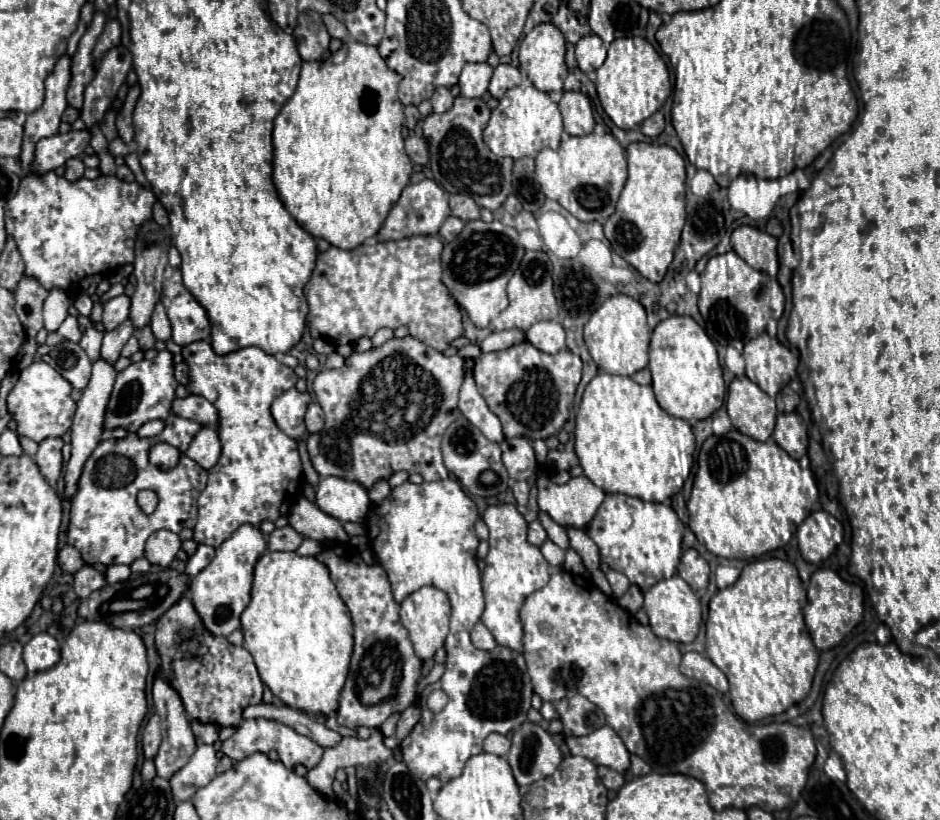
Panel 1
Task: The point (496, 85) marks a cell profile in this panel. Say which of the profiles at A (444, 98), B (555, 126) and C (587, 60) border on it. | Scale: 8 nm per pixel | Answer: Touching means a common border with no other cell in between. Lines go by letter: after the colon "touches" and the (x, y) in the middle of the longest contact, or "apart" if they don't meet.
A: apart
B: touches (511, 88)
C: apart

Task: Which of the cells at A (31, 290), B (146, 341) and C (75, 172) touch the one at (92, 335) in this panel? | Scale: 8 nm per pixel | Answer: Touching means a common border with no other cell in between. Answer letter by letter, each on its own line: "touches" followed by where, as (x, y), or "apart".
A: apart
B: apart
C: apart

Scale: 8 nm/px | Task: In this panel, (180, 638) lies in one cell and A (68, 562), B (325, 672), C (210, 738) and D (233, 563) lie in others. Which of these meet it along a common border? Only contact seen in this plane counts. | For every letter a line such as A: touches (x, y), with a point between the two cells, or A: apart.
A: apart
B: touches (256, 666)
C: touches (205, 723)
D: touches (203, 620)

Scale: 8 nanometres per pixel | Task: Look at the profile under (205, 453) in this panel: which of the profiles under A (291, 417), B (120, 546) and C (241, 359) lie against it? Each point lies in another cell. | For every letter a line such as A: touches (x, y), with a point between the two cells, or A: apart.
A: apart
B: touches (189, 456)
C: touches (221, 448)

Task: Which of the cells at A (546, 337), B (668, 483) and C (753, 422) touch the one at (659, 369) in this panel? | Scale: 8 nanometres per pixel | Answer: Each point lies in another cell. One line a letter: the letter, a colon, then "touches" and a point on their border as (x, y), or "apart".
A: apart
B: touches (665, 410)
C: touches (725, 395)

